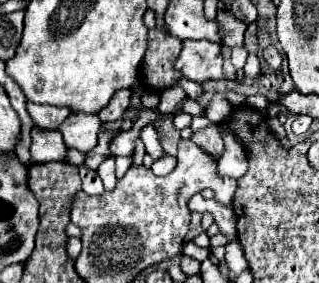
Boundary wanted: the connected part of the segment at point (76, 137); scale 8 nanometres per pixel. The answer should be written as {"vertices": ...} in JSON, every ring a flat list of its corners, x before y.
{"vertices":[[81,112,71,114,61,124,61,134,67,144,67,148,77,148,81,152,89,152,97,144,97,134,101,130,103,122,99,116,85,116]]}

